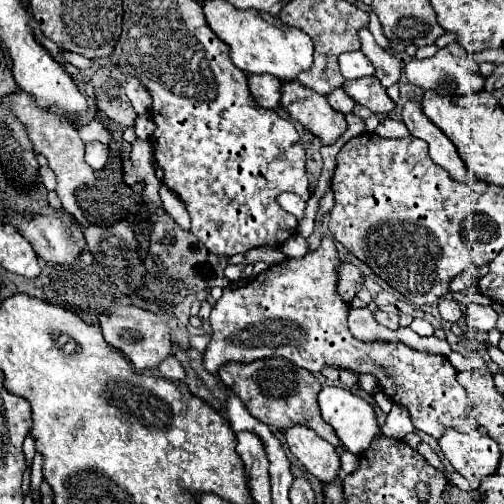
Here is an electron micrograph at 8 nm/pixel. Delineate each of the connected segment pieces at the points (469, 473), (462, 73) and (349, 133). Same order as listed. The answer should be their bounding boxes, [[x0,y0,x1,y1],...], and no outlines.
[[439,429,501,477],[405,43,485,95],[337,115,367,141]]

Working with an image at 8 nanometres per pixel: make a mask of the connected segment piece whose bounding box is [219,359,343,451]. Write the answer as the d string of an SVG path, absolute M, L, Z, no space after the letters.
M259 359L253 363L229 363L219 371L219 379L243 399L253 417L257 417L271 429L285 431L293 425L305 425L311 427L319 437L335 445L335 449L343 451L343 445L339 445L335 431L323 421L319 413L317 395L321 383L315 379L313 373L299 369L295 363L287 359Z

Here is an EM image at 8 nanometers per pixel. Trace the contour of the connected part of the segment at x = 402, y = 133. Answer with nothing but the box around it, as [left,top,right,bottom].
[375,119,411,139]

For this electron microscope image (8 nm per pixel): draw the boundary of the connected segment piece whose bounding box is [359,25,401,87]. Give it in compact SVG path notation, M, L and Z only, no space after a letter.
M369 25L359 29L359 41L361 41L361 51L375 65L375 77L381 81L381 85L389 87L393 83L397 83L401 77L401 63L391 53L387 53L385 49L381 49L377 45L375 37L369 31Z

